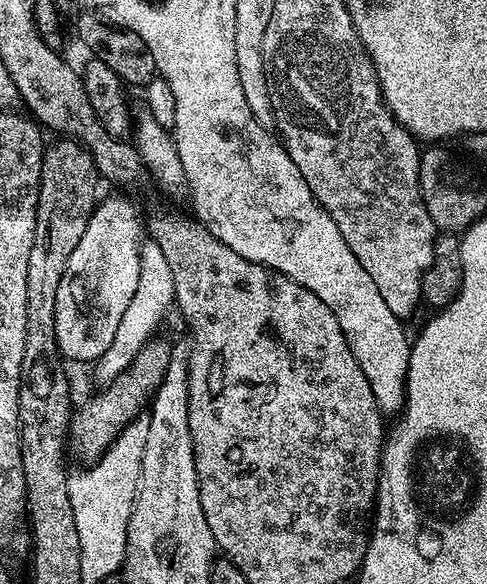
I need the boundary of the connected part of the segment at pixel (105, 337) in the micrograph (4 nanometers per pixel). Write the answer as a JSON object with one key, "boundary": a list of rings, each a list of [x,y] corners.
{"boundary":[[[108,197],[97,204],[74,255],[70,255],[70,263],[66,263],[66,271],[62,271],[58,300],[54,302],[54,331],[60,352],[69,362],[95,362],[114,343],[114,331],[118,331],[122,315],[133,308],[132,300],[138,293],[140,247],[145,233],[140,209],[130,198]]]}

